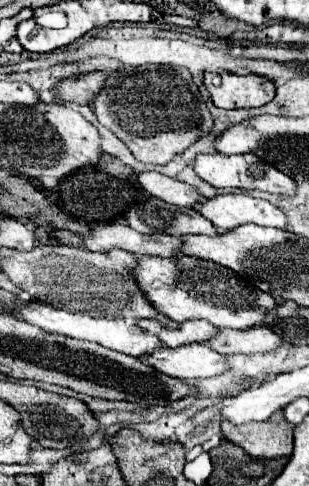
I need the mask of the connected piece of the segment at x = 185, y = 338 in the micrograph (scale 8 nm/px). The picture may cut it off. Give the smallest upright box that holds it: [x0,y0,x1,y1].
[133,316,217,348]

